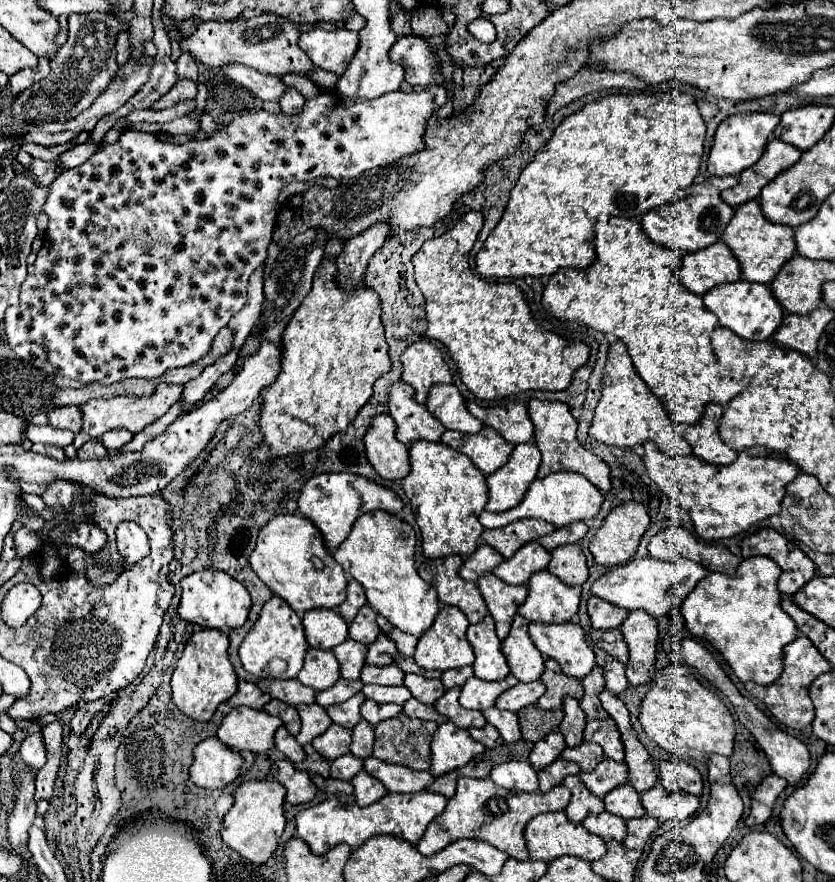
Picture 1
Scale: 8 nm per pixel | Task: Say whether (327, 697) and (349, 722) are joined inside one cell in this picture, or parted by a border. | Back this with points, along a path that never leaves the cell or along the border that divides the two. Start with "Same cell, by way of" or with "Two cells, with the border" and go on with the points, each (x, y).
Two cells, with the border (327, 709), (328, 707), (331, 707), (333, 704), (340, 704), (345, 702), (345, 700), (349, 700), (351, 696), (355, 696), (357, 692), (362, 691)

